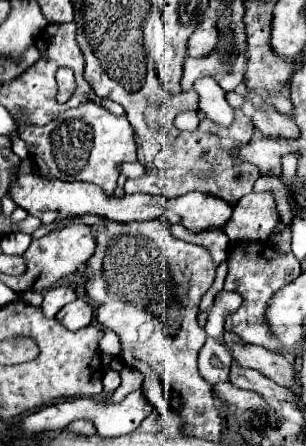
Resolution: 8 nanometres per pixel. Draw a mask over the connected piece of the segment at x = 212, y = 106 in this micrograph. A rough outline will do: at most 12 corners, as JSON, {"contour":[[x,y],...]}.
{"contour":[[198,78],[198,108],[230,126],[234,108],[212,78]]}

